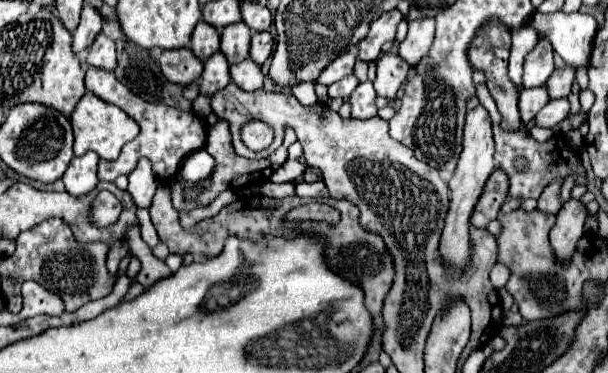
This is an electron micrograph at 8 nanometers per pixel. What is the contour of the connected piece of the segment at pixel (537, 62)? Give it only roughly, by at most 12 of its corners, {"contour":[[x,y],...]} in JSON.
{"contour":[[542,39],[524,61],[524,89],[546,85],[552,45]]}

